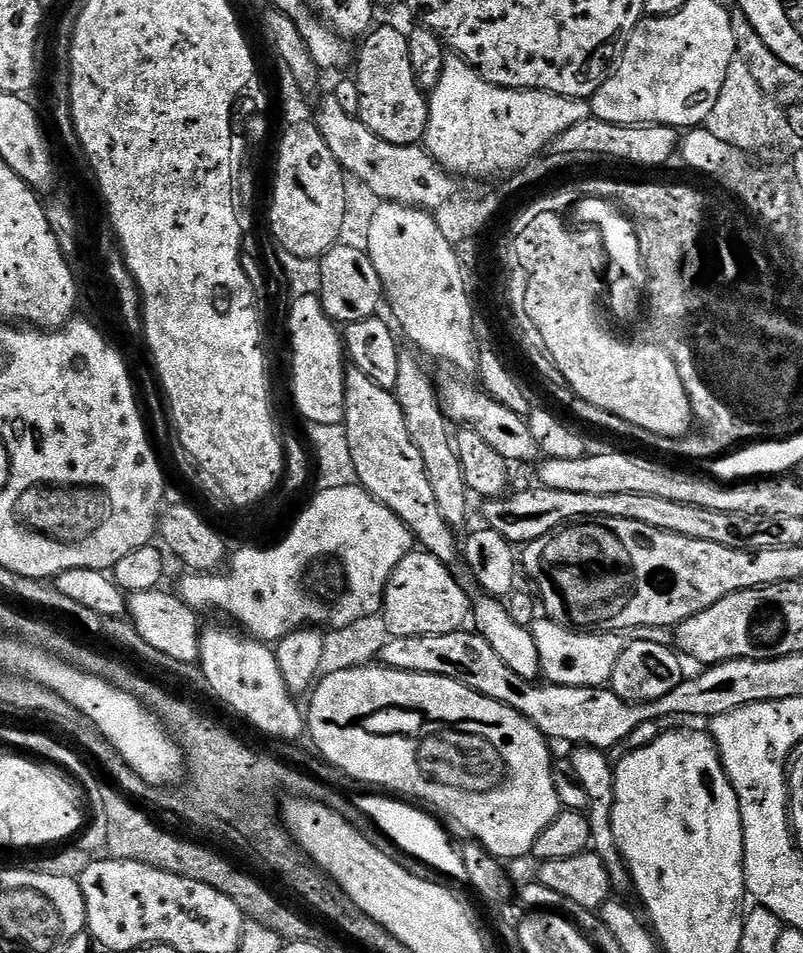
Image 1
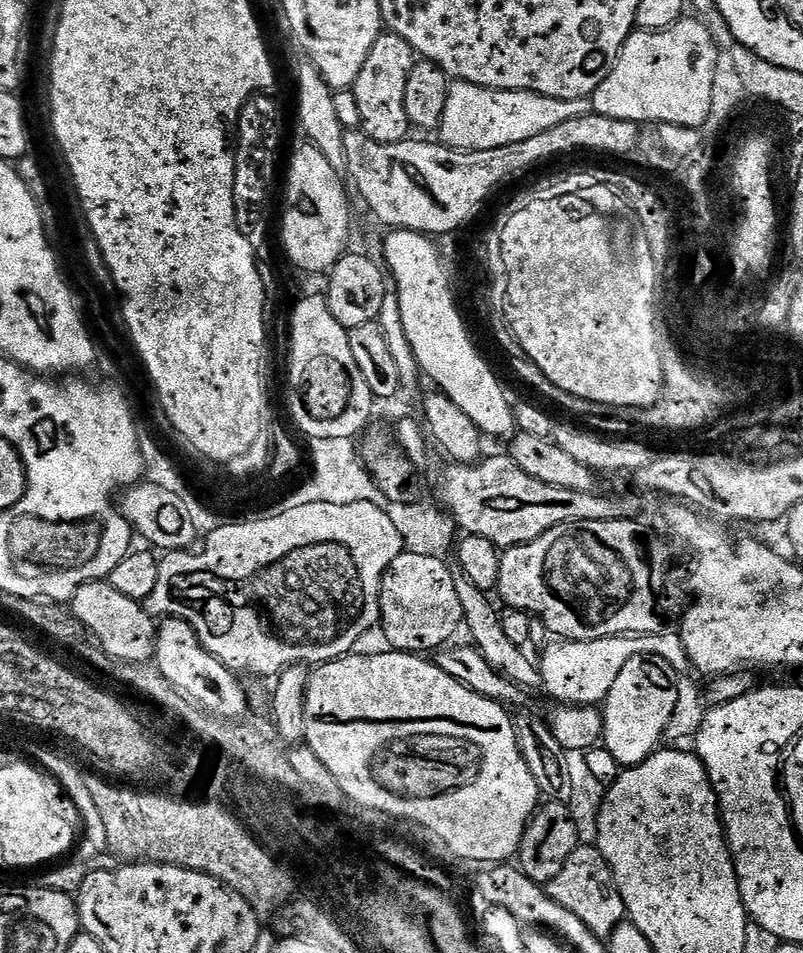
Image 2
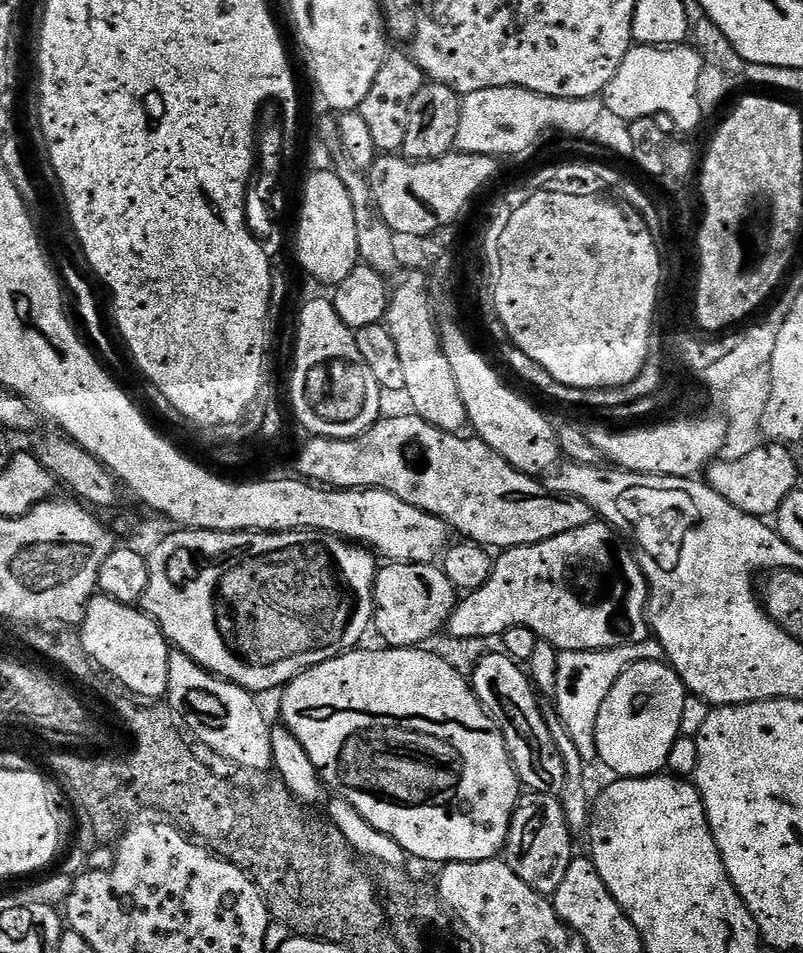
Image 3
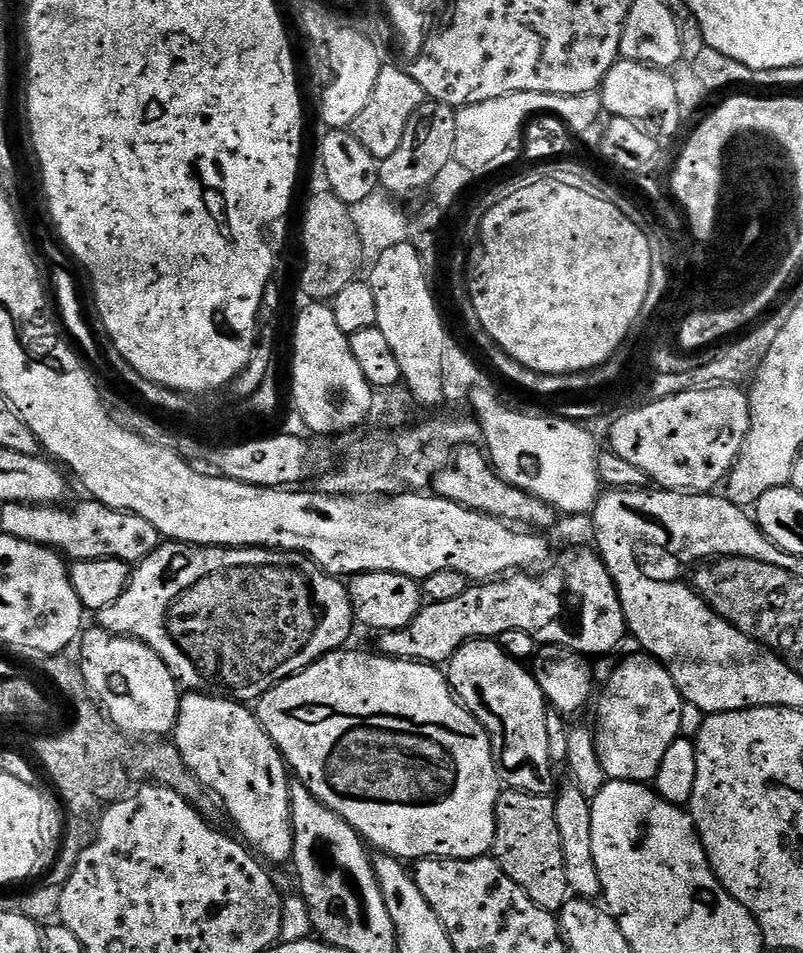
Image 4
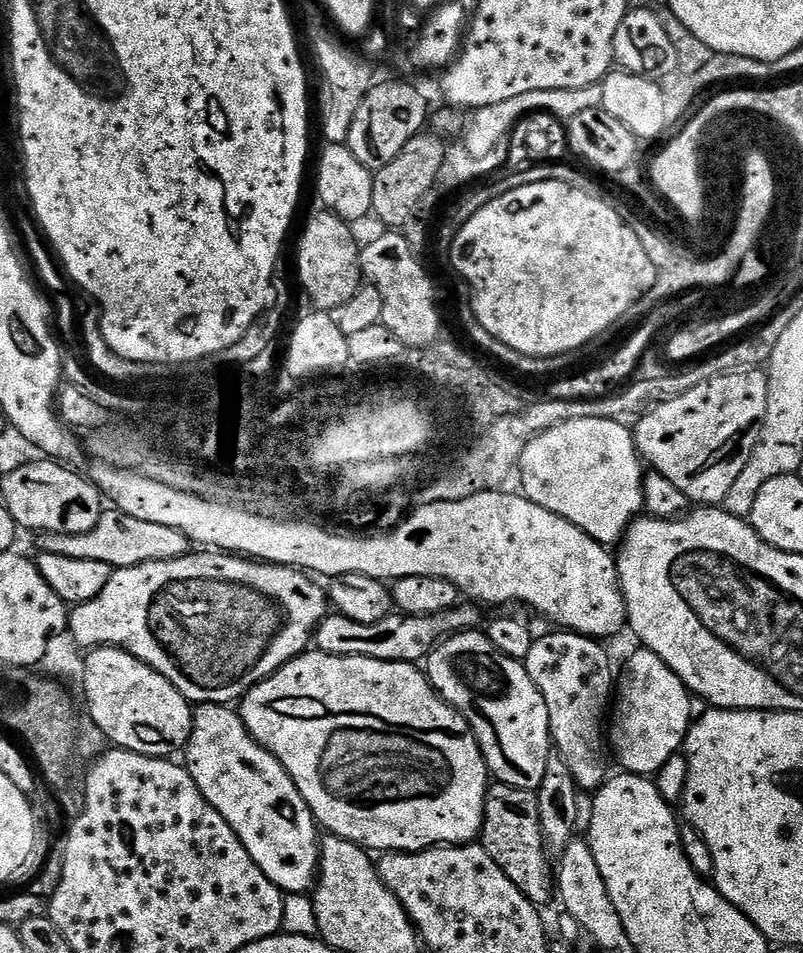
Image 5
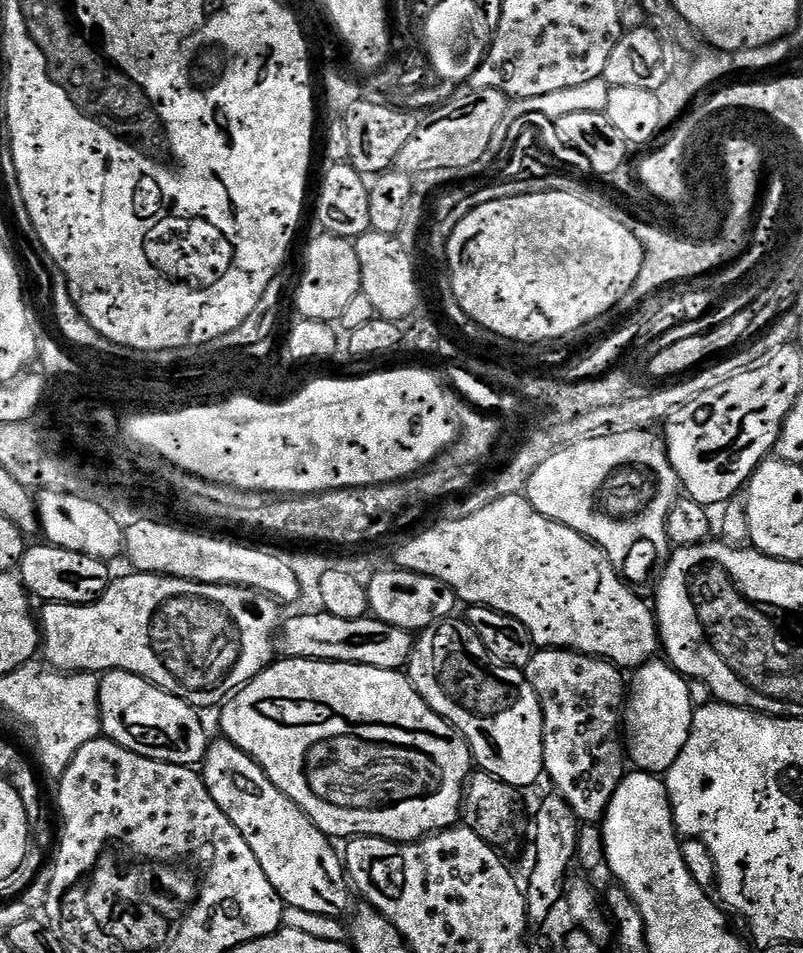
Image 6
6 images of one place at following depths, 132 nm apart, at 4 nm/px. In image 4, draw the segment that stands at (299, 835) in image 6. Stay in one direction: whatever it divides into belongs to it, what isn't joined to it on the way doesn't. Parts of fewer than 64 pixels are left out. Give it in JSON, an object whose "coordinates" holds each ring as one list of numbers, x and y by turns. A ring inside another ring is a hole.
{"coordinates":[[185,691,180,697,174,743,186,766,205,789,212,794,217,792,224,799,237,830,241,832,239,835,265,861,273,860,276,864,291,861,294,838,290,769,276,749,276,743,256,719,255,711,238,700]]}

